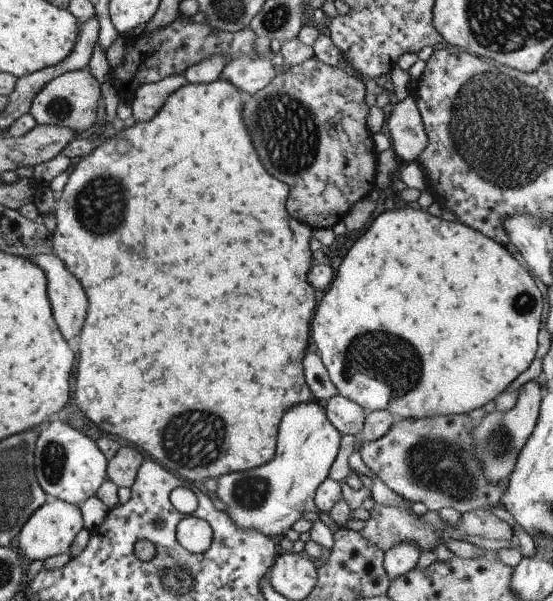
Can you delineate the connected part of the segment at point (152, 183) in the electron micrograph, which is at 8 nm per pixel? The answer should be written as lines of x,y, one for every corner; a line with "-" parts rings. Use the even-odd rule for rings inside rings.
215,80
209,84
189,84
176,89
166,100
165,103
159,108
159,111
146,122
128,122
127,126
115,135
107,138
103,143
100,143
93,151
90,151
86,156
83,156
81,161
77,163
76,167
68,175
68,180
65,182
63,189
59,195
56,196
53,209
56,219
55,229
52,231
52,253
55,254
61,263
65,266
65,269
72,273
83,287
85,291
85,297
89,301
87,305
87,315
85,315
85,323
81,326
81,331
74,344
74,350
79,353
79,361
77,361
77,371
75,371
75,405
77,409
94,423
96,427
105,431
107,435
117,435
129,443
133,443
135,447
138,447
147,453
152,460
155,460
168,472
179,478
183,478
185,481
194,484
201,484
203,481
209,479
217,479
219,476
231,473
242,472
248,469
256,468
268,462
275,453
276,448
276,433
278,430
278,423
284,411
292,405
297,405
306,402
312,395
310,389
307,387
306,381
303,377
303,369
301,369
301,361
303,361
303,355
305,355
305,347
307,347
307,337
309,337
309,326
312,319
312,315
315,305
315,293
314,289
307,283
305,279
305,273
309,271
310,265
310,251
309,251
309,239
311,238
311,228
303,222
293,219
285,209
285,202
288,194
288,187
283,185
281,181
273,179
271,175
265,173
265,169
261,167
261,163
257,161
257,155
255,155
255,149
249,141
247,131
245,131
245,124
241,119
242,103
244,102
244,96
242,92
235,89
228,81
-
119,139
125,139
129,143
129,149
119,155
115,151
115,144
-
119,273
173,273
173,277
181,277
181,279
119,279

